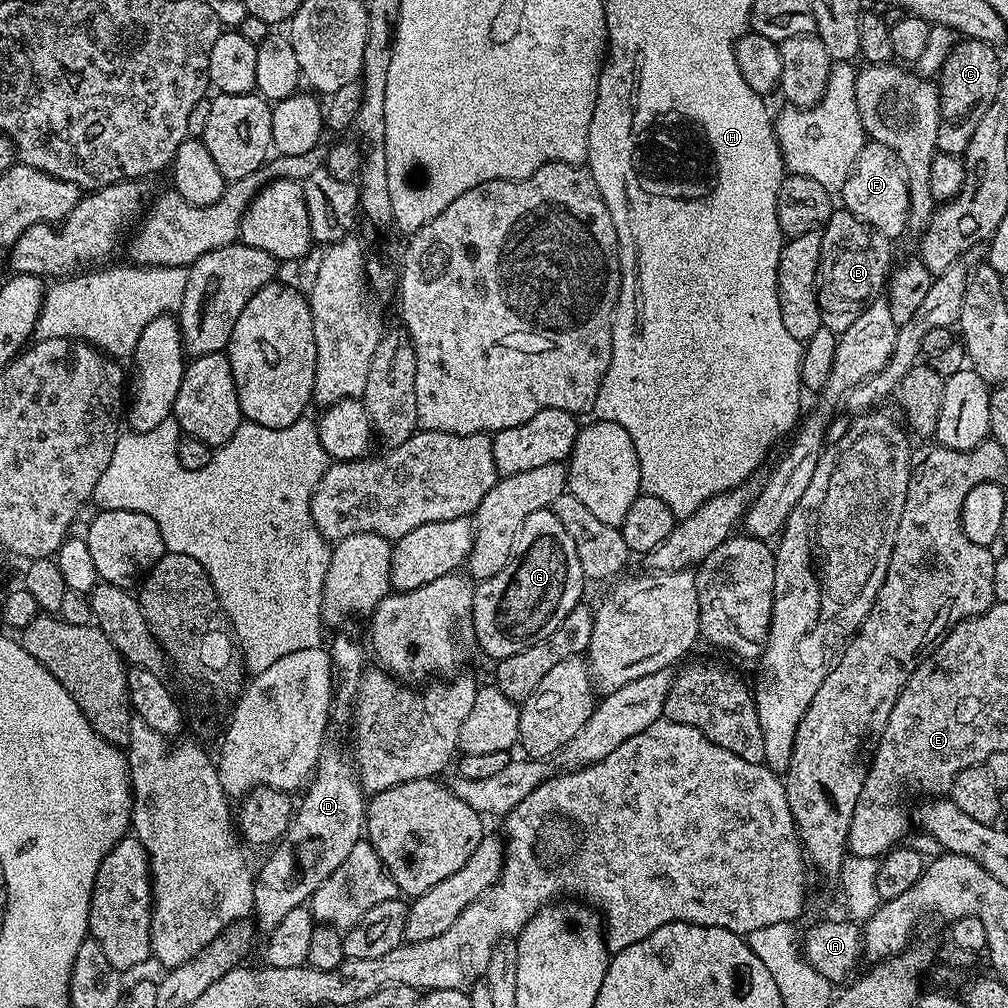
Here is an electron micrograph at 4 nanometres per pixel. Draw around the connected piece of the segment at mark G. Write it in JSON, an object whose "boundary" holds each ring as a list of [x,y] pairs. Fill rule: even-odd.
{"boundary":[[[543,508],[522,522],[506,566],[494,578],[475,585],[470,629],[481,650],[493,661],[510,658],[510,654],[550,638],[562,626],[566,614],[581,603],[584,584],[586,577],[582,562],[578,562],[578,550],[574,550],[574,538],[566,534],[566,526],[554,518],[552,511]]]}

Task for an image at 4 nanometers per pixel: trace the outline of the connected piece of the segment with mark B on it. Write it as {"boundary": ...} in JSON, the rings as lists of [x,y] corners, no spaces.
{"boundary":[[[847,210],[833,211],[825,221],[820,238],[820,261],[816,275],[816,301],[820,304],[820,323],[835,334],[846,331],[854,318],[866,310],[885,291],[893,265],[889,237],[864,224]]]}

